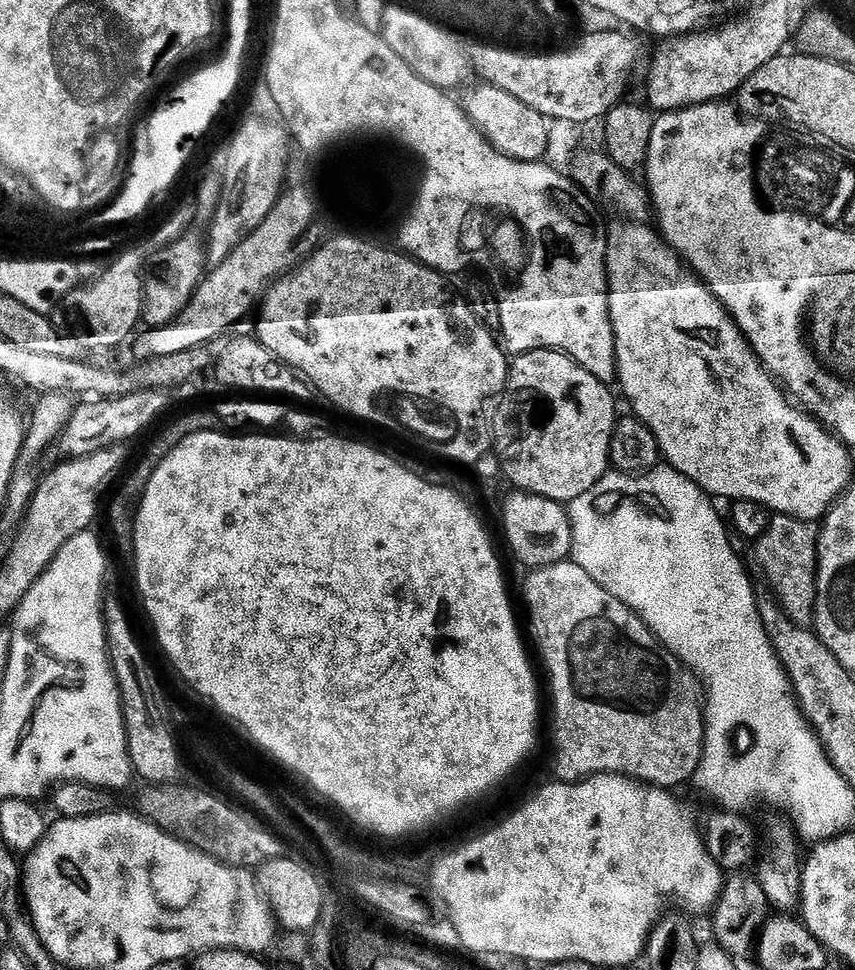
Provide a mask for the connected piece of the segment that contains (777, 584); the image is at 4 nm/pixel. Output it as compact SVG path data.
M773 515L760 538L755 541L756 564L764 571L770 587L776 591L780 599L783 615L801 626L813 623L816 614L816 548L820 544L820 534L817 525L810 520L799 520L793 516Z

